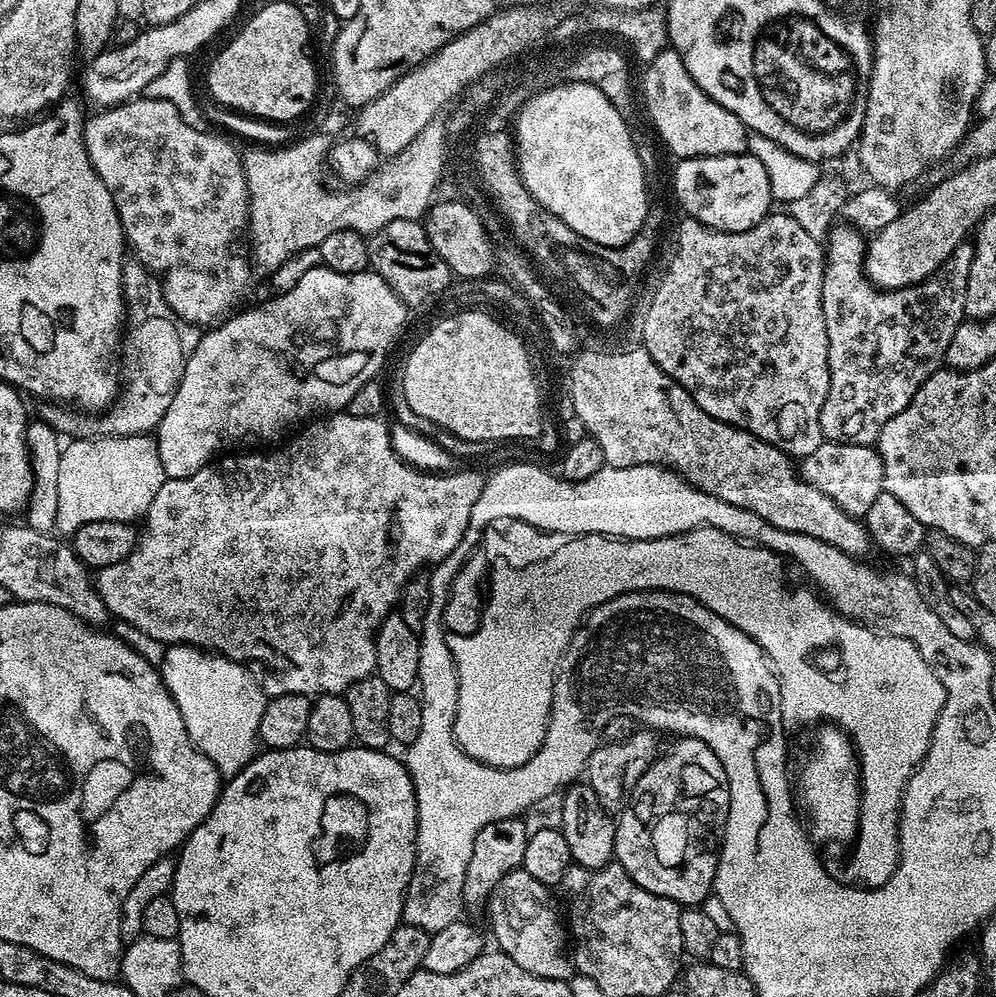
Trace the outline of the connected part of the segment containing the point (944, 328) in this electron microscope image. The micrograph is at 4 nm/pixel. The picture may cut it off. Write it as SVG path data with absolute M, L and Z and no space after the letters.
M851 226L833 227L826 237L826 251L824 253L824 277L822 278L822 314L826 322L826 338L828 339L828 365L830 366L830 386L828 387L828 397L820 411L820 425L825 441L834 444L866 444L875 445L880 436L882 426L894 418L907 404L914 398L918 391L932 373L937 371L938 365L943 361L946 346L950 346L950 338L954 338L954 330L965 319L964 303L966 302L966 286L968 285L968 275L970 274L970 262L972 261L972 244L965 242L959 244L952 253L941 262L939 270L933 272L927 280L920 284L911 284L905 288L893 288L891 290L881 290L876 285L868 281L864 274L864 254L866 251L866 240L863 235Z

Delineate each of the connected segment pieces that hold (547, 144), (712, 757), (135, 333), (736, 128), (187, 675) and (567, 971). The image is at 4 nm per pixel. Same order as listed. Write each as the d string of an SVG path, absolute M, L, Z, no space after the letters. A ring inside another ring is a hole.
M558 83L544 91L538 91L529 97L521 106L519 112L514 117L516 123L516 144L514 143L515 166L520 174L522 183L526 190L537 200L537 202L552 216L557 216L562 223L572 231L576 231L583 240L588 240L590 244L599 244L602 248L622 248L624 244L630 242L640 231L643 220L650 203L650 189L644 182L644 170L642 162L635 150L635 144L631 141L629 126L622 118L622 114L614 108L606 98L606 94L601 89L592 84L583 83Z
M680 736L673 740L676 741L669 746L668 753L666 753L666 748L663 754L657 755L655 762L642 774L642 778L638 778L638 782L632 788L632 796L629 798L627 806L623 812L619 813L616 820L616 850L614 856L618 863L628 871L630 878L634 878L634 882L638 882L638 886L642 886L659 896L670 898L681 906L696 906L710 895L716 883L717 857L713 853L717 851L718 841L721 839L724 830L724 823L728 820L730 790L728 789L726 770L722 766L722 762L718 762L718 754L714 754L714 750L710 750L710 746L706 746L706 742L702 742L693 736Z
M128 262L124 266L122 282L126 309L126 331L122 336L122 387L114 403L103 415L102 432L105 436L142 436L155 433L166 410L170 410L170 402L174 402L176 388L184 373L186 347L184 348L184 336L180 333L181 321L177 319L174 310L170 310L160 289L159 279L139 263Z
M668 46L643 69L643 99L652 105L652 112L665 140L676 152L694 156L739 156L747 149L750 135L742 121L730 110L714 102L686 70L684 60L676 49Z
M173 644L163 651L165 664L159 674L182 714L192 745L214 762L221 777L238 775L258 752L262 710L266 703L263 686L248 669L251 667L215 651L201 650L190 644Z
M523 867L506 874L502 882L498 882L490 901L492 936L496 939L495 947L514 958L522 970L530 970L530 974L547 980L571 981L574 976L574 960L566 939L566 924L561 913L560 916L556 913L556 904L548 892L551 892L549 885L526 874Z

